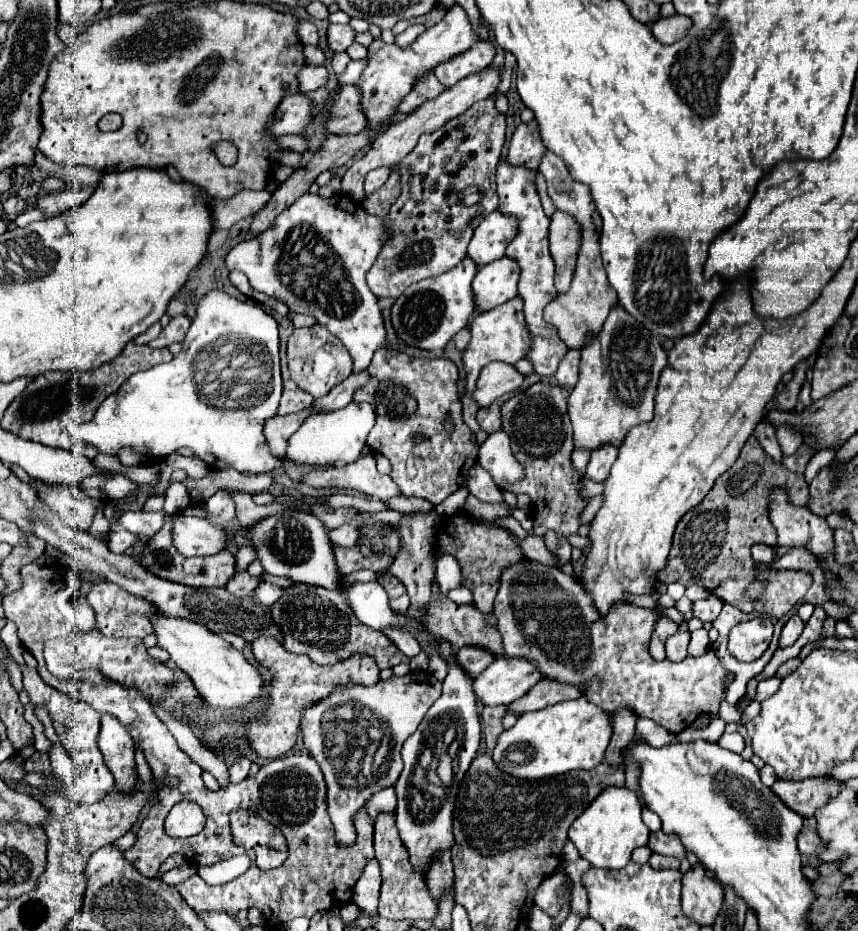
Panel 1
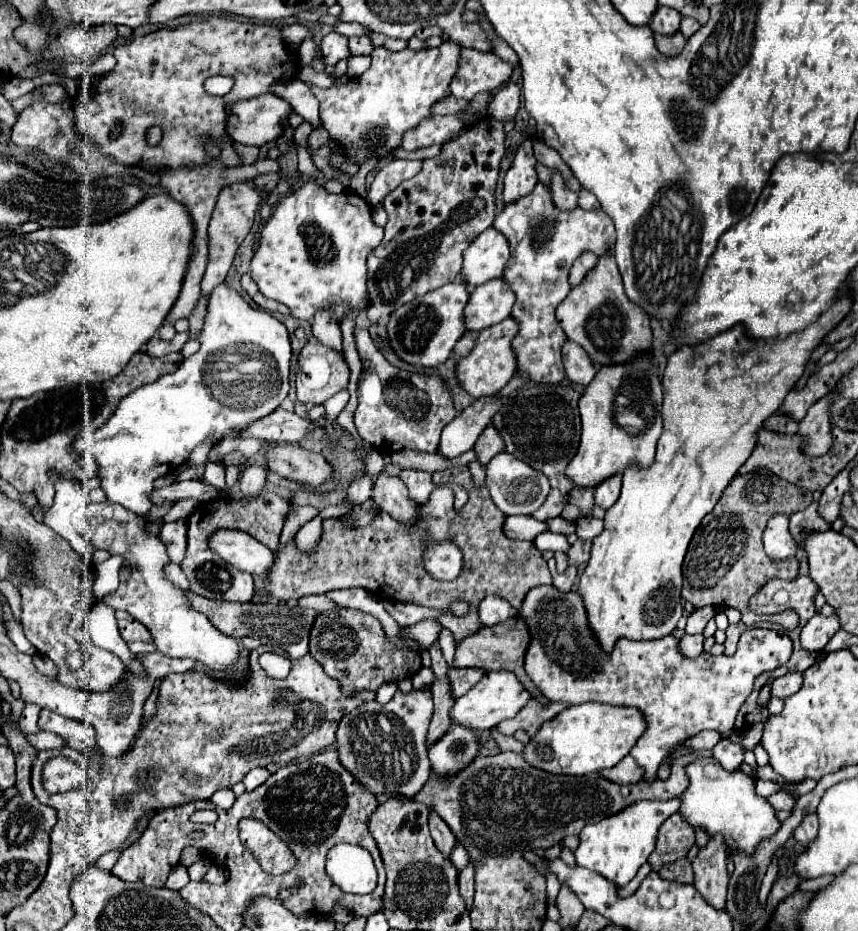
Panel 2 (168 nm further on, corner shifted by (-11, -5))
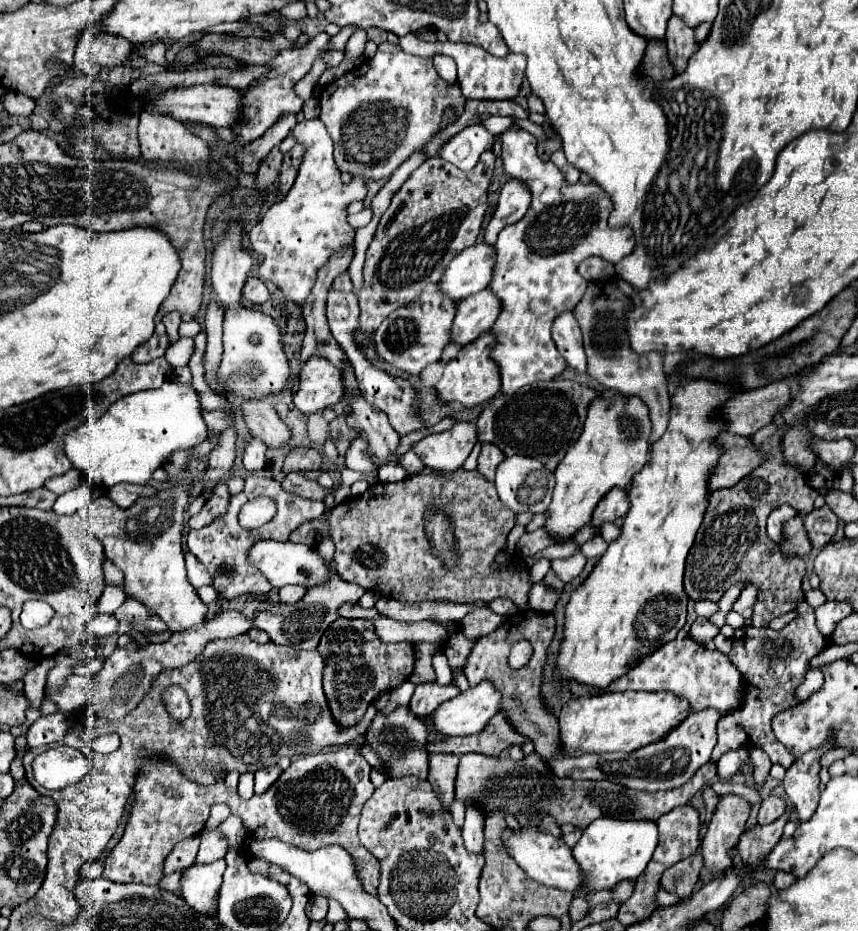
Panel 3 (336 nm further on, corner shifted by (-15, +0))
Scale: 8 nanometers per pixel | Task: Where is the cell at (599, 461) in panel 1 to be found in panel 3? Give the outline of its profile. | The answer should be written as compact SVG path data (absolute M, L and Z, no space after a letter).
M613 489L609 491L603 501L597 505L595 513L593 513L593 521L591 521L591 527L595 529L595 533L599 535L601 533L601 525L603 523L613 523L615 519L621 519L627 515L627 509L629 509L629 501L627 501L627 495L623 489Z

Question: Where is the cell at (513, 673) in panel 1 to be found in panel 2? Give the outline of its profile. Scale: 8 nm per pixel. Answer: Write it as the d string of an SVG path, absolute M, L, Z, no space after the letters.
M495 670L489 672L487 678L481 678L465 696L455 700L455 706L451 708L451 720L475 730L489 730L499 722L515 716L529 698L531 694L527 694L527 688L519 682L515 674L511 674L509 670Z

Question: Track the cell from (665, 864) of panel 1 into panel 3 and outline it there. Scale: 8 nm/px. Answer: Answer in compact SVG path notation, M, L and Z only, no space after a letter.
M695 853L693 857L687 857L673 867L669 867L661 877L661 887L669 893L679 895L681 899L691 897L695 883L699 881L699 871L703 867L701 853Z

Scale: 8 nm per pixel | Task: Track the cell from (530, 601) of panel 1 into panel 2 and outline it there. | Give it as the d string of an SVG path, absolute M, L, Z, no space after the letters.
M553 584L531 588L517 614L527 622L527 628L531 630L531 646L527 646L527 654L525 654L527 676L531 678L531 682L535 682L539 692L549 702L567 702L567 704L605 702L615 706L639 708L647 728L643 736L637 740L637 744L631 748L631 756L643 768L643 782L649 782L649 784L655 782L661 760L669 756L669 752L683 740L699 734L701 730L719 730L721 734L731 732L737 710L741 708L741 704L753 690L755 676L785 664L793 650L787 634L777 630L767 630L767 628L749 628L743 632L737 652L733 656L722 654L721 660L716 660L717 658L713 656L710 656L711 660L705 660L707 654L695 660L683 658L679 654L677 640L673 636L663 636L659 640L619 638L613 650L605 652L599 640L595 640L595 632L591 630L587 622L587 610L583 606L581 594L575 590L561 592Z

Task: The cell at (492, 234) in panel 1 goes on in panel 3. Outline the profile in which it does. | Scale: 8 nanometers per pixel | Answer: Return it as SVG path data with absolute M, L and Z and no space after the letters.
M479 243L473 247L467 247L463 253L459 253L451 265L447 265L441 281L439 291L451 301L461 301L469 295L475 295L487 287L491 281L495 265L495 249Z

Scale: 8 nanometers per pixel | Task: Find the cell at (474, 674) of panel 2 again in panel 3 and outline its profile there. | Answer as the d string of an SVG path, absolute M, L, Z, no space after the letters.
M425 683L419 685L411 697L409 711L417 717L427 717L431 711L435 711L441 703L453 699L459 693L457 685L439 685L439 683Z

